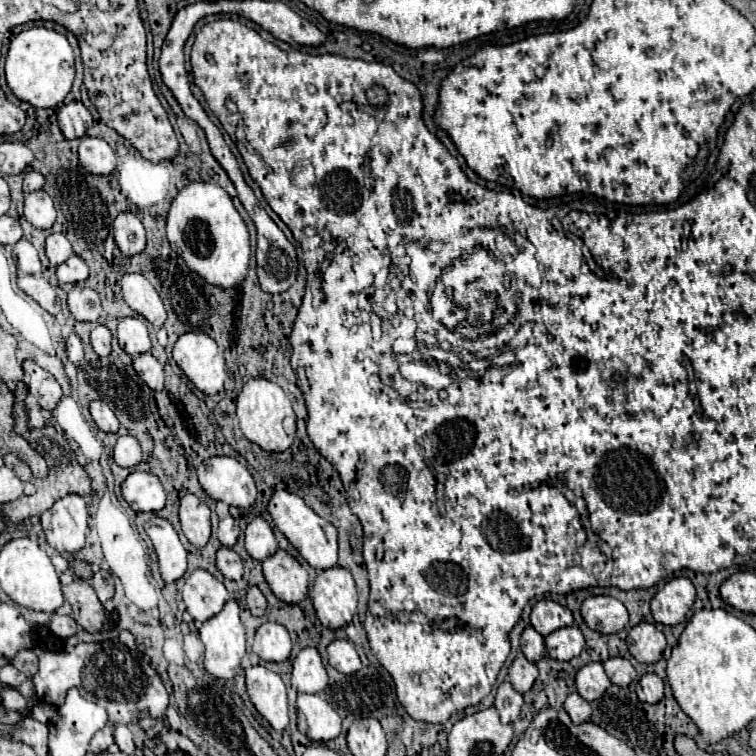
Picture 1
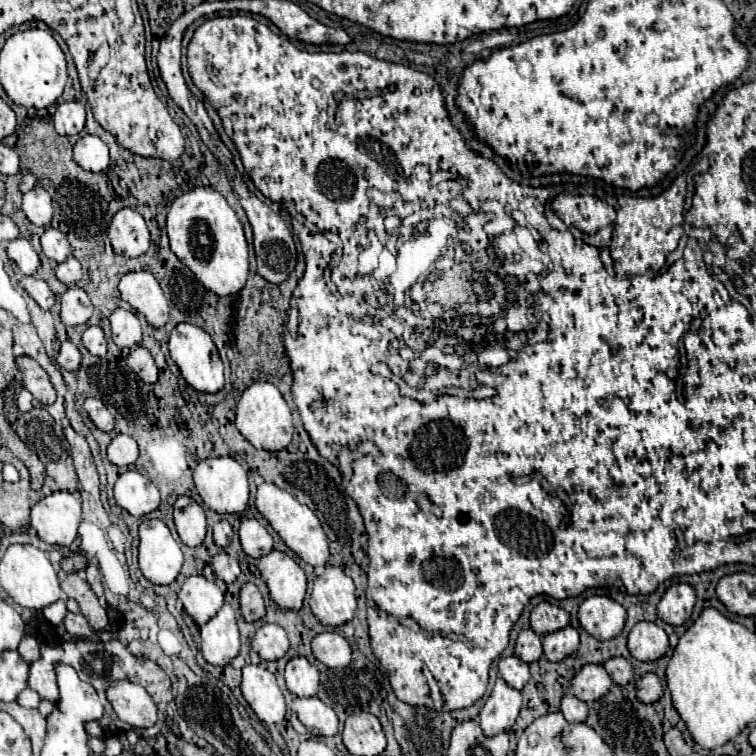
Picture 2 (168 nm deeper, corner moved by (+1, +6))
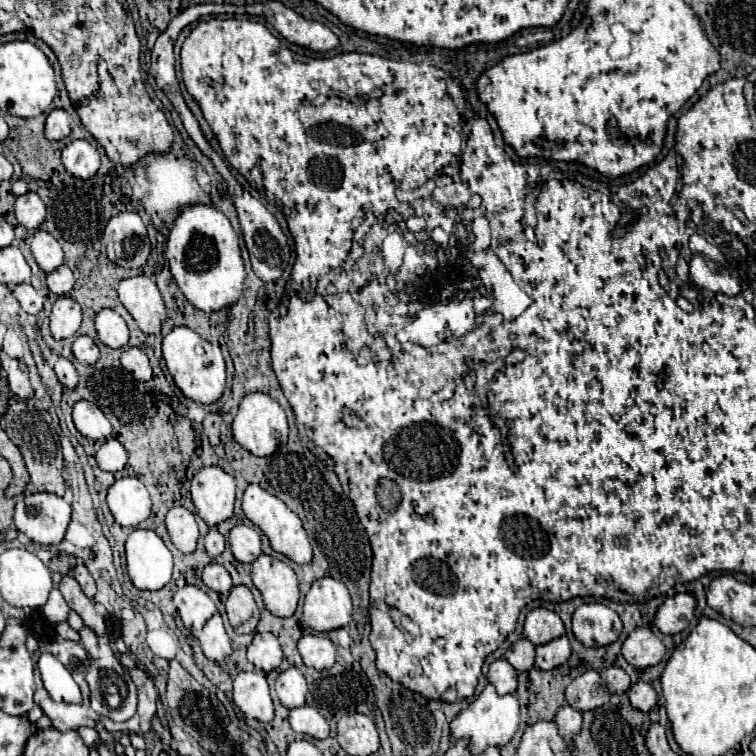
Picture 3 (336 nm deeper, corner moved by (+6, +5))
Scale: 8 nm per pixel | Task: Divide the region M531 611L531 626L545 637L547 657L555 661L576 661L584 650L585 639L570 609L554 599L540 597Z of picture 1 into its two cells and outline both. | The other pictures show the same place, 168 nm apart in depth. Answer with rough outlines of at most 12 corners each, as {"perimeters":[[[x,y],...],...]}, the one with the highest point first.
{"perimeters":[[[538,598],[531,626],[545,638],[575,624],[570,609]],[[576,624],[545,638],[547,657],[574,662],[585,639]]]}

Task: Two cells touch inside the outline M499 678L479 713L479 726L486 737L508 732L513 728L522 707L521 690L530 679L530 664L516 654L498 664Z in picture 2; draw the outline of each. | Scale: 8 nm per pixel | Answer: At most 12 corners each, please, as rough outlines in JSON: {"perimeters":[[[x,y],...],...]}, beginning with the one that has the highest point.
{"perimeters":[[[516,654],[499,661],[498,675],[521,690],[530,679],[530,664]],[[499,676],[478,717],[486,737],[510,731],[521,692]]]}

